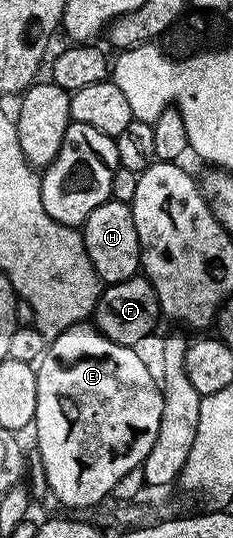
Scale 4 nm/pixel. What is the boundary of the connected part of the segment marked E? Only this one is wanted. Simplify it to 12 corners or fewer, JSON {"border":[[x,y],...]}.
{"border":[[89,323],[36,362],[49,489],[92,510],[155,447],[163,395]]}

